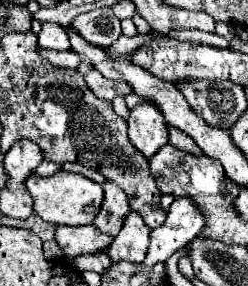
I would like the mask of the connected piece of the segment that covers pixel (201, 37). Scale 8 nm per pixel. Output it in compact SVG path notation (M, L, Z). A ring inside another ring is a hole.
M200 30L172 31L166 35L159 34L159 38L174 38L179 41L192 41L201 44L213 45L223 49L231 49L229 43L216 33L207 33Z

